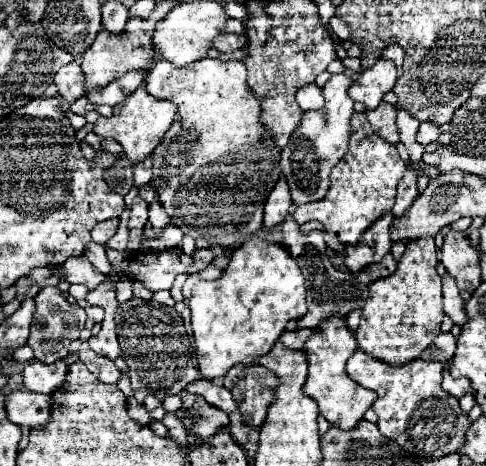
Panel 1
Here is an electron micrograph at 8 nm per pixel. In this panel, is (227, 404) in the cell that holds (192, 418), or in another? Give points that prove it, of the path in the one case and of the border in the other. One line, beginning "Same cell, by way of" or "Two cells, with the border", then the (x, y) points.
Two cells, with the border (183, 391), (188, 392), (192, 395), (203, 397), (207, 404), (210, 404), (212, 407), (218, 408), (220, 411), (226, 412), (228, 415)

